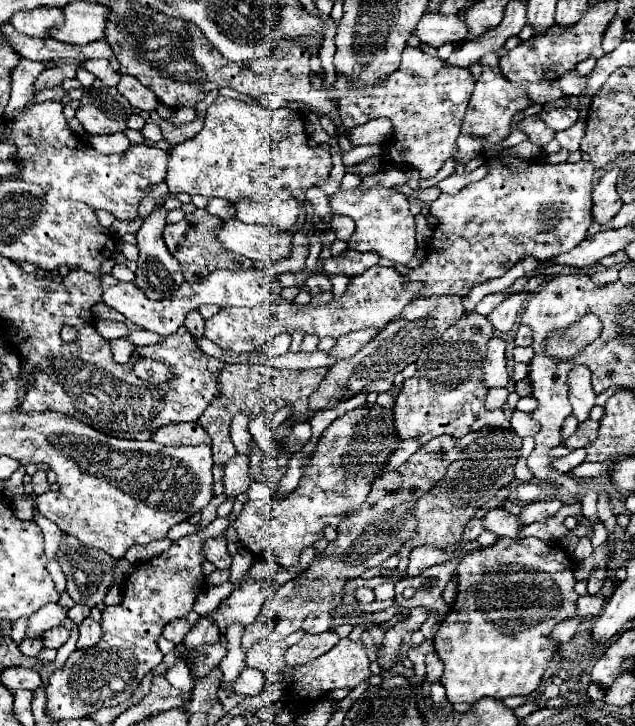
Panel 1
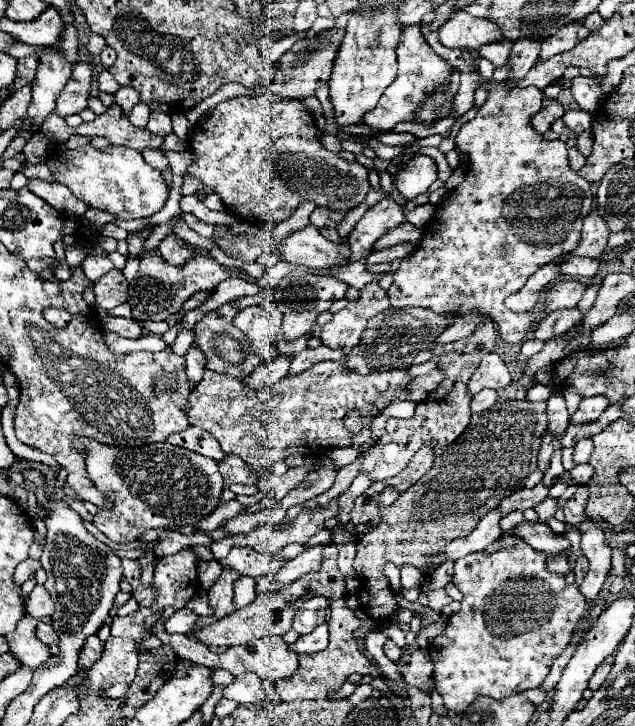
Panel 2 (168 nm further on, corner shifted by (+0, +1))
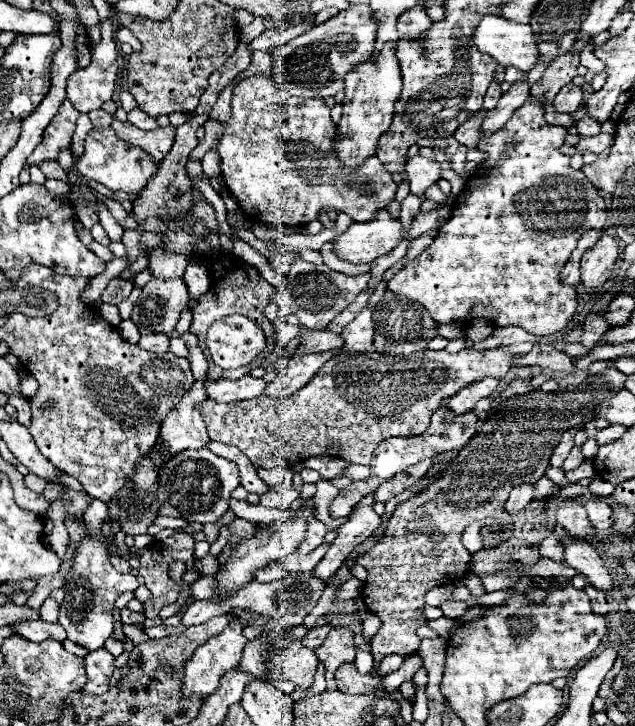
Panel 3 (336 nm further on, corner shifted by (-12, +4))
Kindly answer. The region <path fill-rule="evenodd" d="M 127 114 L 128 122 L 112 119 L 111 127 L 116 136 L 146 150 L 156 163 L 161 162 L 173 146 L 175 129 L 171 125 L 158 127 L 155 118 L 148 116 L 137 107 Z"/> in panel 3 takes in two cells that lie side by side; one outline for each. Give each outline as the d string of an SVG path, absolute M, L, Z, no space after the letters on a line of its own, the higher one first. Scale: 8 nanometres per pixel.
M133 108L130 112L127 112L128 122L133 124L133 126L137 126L144 131L149 131L152 129L156 129L159 126L155 118L148 116L140 110L140 108Z
M113 118L111 127L120 140L140 146L154 158L156 163L161 162L165 158L175 141L175 129L171 125L144 131L137 128L137 126L133 126L130 122L121 122Z

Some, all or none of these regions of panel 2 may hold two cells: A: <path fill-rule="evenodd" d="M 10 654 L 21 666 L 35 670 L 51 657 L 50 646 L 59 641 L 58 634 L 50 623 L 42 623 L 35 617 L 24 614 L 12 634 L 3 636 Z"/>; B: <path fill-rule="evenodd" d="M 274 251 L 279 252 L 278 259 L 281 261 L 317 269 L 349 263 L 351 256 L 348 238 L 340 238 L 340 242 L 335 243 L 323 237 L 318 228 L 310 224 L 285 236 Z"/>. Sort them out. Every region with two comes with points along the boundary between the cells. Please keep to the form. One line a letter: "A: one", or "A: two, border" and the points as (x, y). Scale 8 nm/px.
A: two, border (39, 621), (35, 626), (35, 636), (49, 646)
B: one

